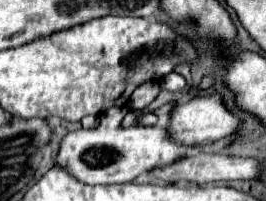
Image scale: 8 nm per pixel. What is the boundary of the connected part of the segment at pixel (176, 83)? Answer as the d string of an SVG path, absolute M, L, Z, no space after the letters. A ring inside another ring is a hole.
M171 73L171 75L165 75L165 77L159 81L159 85L161 85L161 89L167 89L167 91L171 91L171 93L177 93L177 91L181 91L181 89L187 85L187 81L185 81L181 75Z

